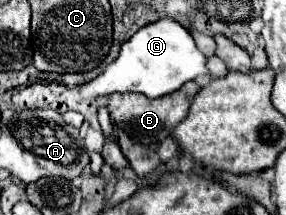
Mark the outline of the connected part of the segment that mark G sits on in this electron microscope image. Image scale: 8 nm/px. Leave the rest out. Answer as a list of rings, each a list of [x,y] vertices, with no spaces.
[[[162,18],[142,26],[120,48],[120,56],[106,66],[106,70],[84,86],[84,94],[108,96],[114,92],[142,92],[150,98],[176,92],[188,80],[208,74],[206,56],[196,48],[190,32],[172,18]]]

